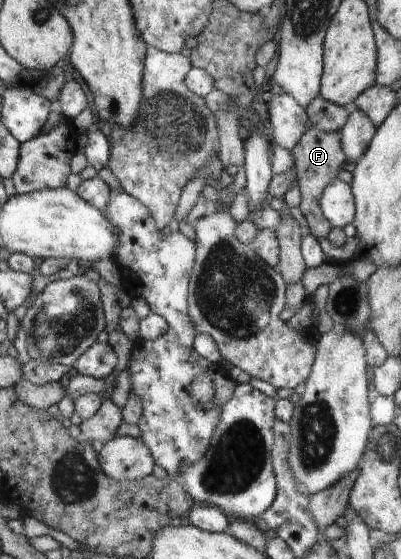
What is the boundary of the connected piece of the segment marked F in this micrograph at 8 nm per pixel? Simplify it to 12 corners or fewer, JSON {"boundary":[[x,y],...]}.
{"boundary":[[311,127],[292,148],[310,234],[332,223],[321,198],[349,164],[340,131]]}

